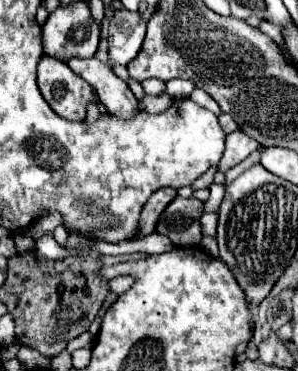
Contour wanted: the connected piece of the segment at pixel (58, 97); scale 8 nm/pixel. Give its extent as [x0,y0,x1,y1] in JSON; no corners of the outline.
[37,56,99,122]

